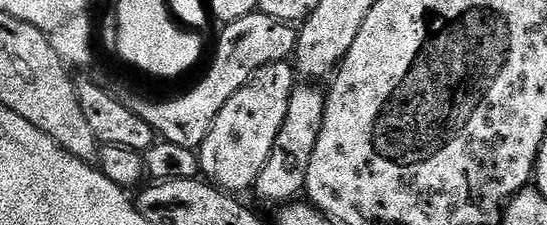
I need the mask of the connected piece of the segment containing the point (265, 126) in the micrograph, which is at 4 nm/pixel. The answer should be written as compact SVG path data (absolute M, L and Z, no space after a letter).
M280 60L263 66L219 110L207 138L201 143L201 176L222 192L242 194L256 185L261 171L271 158L279 126L287 118L287 102L295 87L295 68L292 63Z

